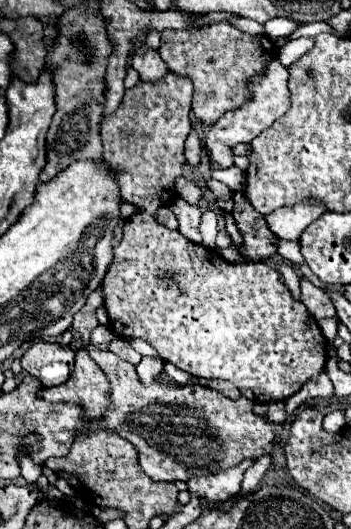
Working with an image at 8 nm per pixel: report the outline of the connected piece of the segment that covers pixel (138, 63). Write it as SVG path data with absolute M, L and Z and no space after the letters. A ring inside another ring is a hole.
M144 44L136 50L132 58L132 68L140 74L144 82L158 82L168 74L168 66L162 62L156 50L148 50Z

